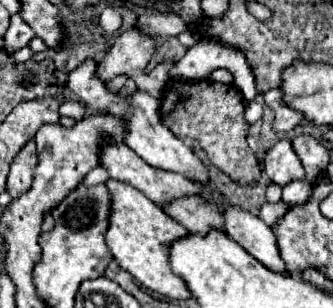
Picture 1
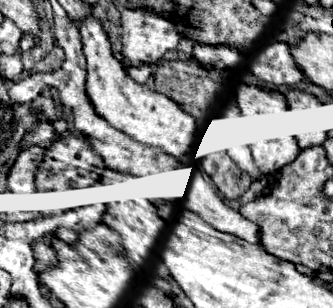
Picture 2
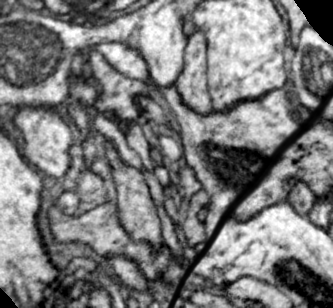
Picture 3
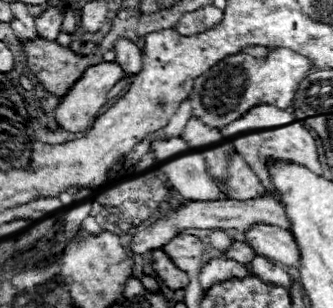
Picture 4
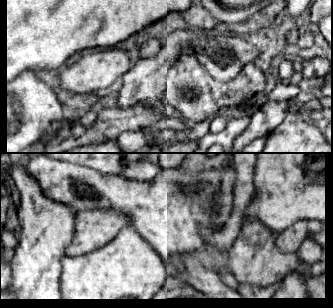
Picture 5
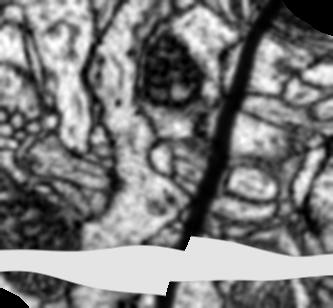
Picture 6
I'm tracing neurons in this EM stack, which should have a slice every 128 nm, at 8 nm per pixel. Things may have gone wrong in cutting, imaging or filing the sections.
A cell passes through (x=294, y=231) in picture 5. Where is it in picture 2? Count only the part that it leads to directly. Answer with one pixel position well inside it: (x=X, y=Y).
(x=22, y=175)

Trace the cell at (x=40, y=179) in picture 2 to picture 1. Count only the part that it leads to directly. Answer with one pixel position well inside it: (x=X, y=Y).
(x=64, y=155)

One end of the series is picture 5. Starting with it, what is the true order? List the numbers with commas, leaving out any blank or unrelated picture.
5, 3, 6, 4, 1, 2

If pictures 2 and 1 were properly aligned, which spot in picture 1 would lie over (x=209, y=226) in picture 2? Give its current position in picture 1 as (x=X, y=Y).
(x=219, y=223)

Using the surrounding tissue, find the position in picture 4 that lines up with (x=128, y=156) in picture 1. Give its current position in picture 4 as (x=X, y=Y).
(x=174, y=119)

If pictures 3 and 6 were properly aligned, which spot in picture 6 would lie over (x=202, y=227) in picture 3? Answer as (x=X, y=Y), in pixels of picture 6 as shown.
(x=108, y=129)

